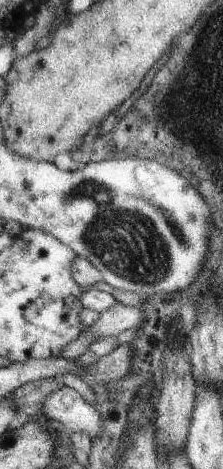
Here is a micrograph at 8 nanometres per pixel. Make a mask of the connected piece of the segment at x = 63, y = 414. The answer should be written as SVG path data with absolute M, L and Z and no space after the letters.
M62 385L51 392L43 399L41 405L40 413L60 422L73 438L81 432L88 438L96 438L102 432L102 419L99 414L69 387Z

